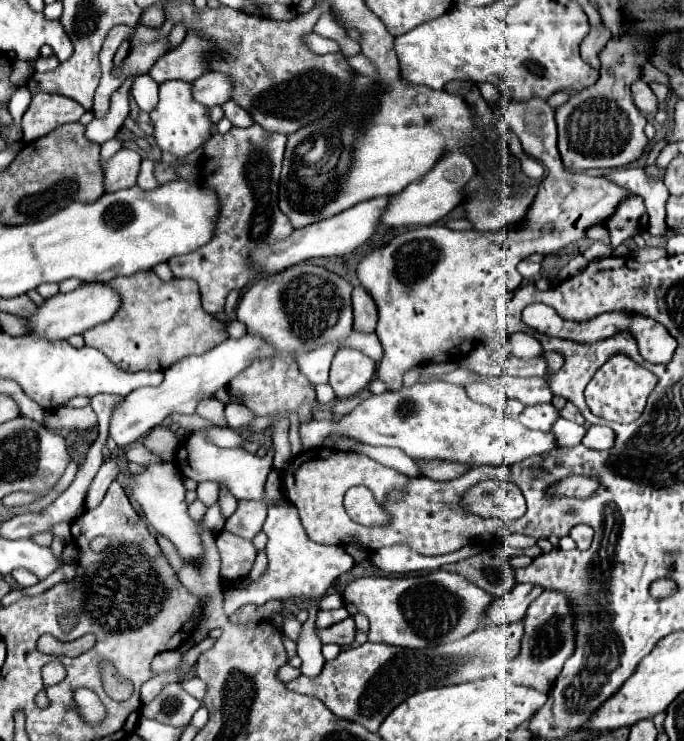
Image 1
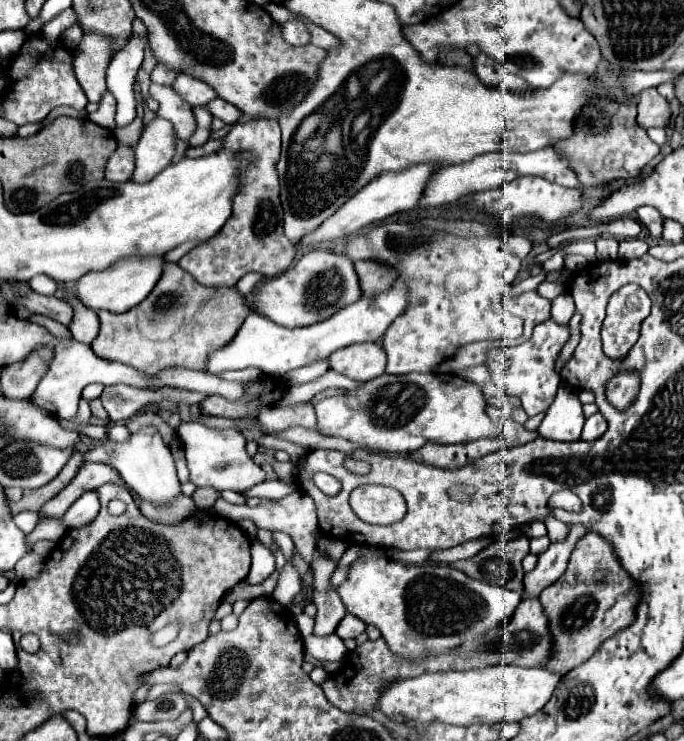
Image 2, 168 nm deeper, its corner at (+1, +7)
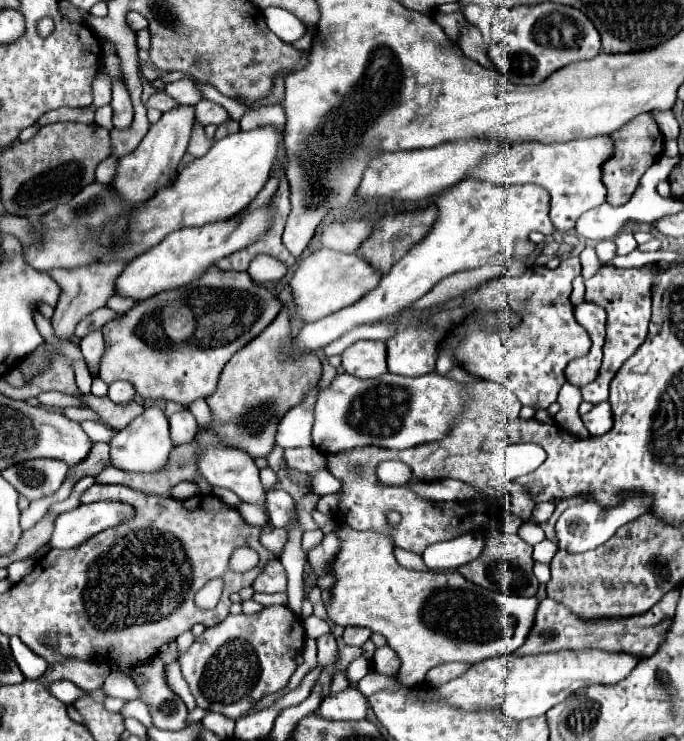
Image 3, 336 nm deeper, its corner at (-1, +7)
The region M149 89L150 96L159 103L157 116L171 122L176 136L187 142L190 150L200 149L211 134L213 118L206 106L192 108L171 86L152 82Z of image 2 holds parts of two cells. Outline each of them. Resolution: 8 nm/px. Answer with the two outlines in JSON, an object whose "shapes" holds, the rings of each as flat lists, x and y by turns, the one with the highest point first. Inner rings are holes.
{"shapes":[[[152,82,149,89,150,96,159,103,157,116,170,121,176,136,180,140,188,142,188,138,196,129,192,106,186,103,185,99,181,99,178,92,171,86]],[[198,106,193,108,193,115,196,121,196,129,192,136,188,138,188,146,190,150,200,149,201,145,204,145,206,141,210,138,211,134,211,123,212,115,206,109,206,106]]]}

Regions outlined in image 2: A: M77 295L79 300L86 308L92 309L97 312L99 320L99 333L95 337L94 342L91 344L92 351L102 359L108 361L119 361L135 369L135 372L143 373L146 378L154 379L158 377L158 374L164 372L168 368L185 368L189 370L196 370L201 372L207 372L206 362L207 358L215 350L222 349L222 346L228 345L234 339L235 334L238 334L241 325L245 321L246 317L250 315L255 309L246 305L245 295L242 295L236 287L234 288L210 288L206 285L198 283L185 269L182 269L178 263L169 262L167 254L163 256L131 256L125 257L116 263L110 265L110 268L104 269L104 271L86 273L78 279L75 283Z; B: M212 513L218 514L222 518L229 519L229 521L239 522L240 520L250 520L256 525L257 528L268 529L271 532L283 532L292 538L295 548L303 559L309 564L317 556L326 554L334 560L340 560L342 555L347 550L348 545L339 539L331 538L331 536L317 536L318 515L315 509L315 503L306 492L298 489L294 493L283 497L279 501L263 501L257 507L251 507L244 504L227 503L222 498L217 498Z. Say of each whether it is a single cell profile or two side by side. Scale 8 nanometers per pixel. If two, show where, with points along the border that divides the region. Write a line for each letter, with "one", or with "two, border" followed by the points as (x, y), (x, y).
A: two, border (168, 261), (149, 295), (137, 304), (124, 312), (111, 312), (105, 309), (97, 312)
B: one

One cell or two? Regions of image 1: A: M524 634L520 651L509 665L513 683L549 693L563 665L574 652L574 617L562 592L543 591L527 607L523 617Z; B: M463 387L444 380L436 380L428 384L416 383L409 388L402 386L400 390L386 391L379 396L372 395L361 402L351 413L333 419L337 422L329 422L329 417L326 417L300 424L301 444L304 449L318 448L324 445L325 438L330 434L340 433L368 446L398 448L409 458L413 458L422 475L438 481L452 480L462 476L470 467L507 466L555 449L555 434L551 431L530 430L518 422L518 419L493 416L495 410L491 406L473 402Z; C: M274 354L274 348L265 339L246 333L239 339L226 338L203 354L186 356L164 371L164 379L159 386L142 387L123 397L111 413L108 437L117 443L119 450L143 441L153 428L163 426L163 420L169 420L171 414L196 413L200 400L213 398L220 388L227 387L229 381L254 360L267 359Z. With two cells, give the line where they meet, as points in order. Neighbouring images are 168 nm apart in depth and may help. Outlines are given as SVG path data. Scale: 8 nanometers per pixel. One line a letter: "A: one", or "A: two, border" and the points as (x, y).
A: one
B: two, border (414, 460), (438, 459), (457, 462), (469, 467)
C: one

